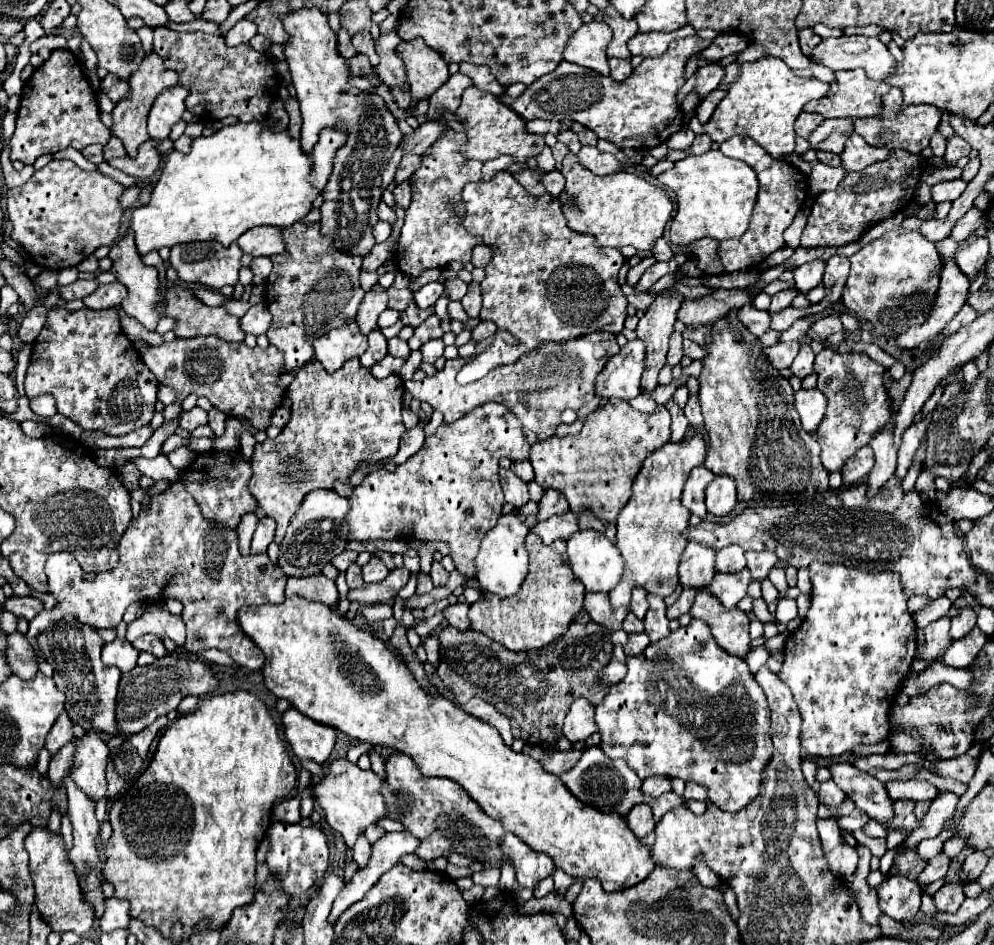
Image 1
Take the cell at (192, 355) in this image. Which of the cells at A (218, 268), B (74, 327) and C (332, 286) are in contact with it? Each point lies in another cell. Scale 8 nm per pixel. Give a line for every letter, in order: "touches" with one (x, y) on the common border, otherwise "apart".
A: apart
B: touches (143, 361)
C: touches (281, 353)

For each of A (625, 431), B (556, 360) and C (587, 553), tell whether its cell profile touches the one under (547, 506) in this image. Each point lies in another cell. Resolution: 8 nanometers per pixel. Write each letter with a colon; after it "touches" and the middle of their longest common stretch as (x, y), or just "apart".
A: touches (561, 493)
B: apart
C: apart

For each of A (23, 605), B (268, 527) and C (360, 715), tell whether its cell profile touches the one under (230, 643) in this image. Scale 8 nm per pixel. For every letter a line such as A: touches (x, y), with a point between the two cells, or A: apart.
A: touches (36, 615)
B: touches (259, 552)
C: touches (247, 634)

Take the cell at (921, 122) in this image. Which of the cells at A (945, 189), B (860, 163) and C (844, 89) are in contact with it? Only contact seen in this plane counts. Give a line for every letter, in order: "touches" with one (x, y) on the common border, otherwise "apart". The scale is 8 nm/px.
A: apart
B: touches (870, 143)
C: touches (881, 109)

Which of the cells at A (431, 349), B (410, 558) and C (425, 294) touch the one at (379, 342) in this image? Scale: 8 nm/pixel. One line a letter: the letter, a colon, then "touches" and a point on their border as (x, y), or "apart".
A: apart
B: apart
C: apart

